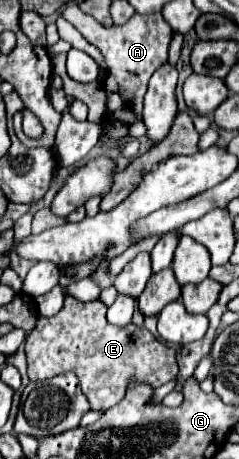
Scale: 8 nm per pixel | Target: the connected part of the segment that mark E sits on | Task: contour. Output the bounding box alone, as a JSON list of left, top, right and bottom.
[25,295,179,411]

